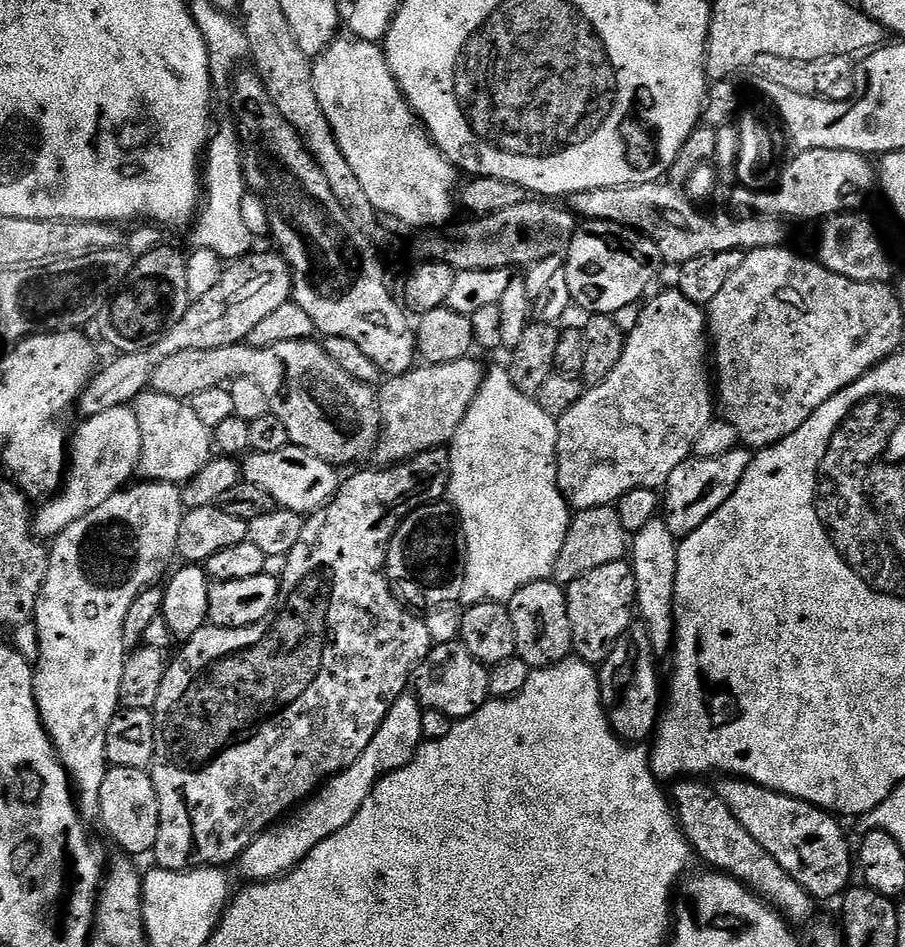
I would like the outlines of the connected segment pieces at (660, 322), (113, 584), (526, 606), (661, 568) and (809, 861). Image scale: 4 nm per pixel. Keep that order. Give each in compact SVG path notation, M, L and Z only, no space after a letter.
M677 290L664 292L661 296L656 296L641 311L638 326L630 333L627 333L622 358L618 362L618 366L614 366L614 374L610 374L610 378L606 378L606 382L589 387L585 391L584 397L578 402L574 402L574 406L570 406L570 410L566 410L566 414L558 417L556 425L558 426L558 486L560 493L564 495L564 500L573 509L593 508L594 506L606 506L607 504L615 505L626 494L630 494L630 490L635 488L655 488L663 489L668 483L670 474L674 474L674 470L678 470L678 466L682 466L682 462L686 462L693 455L692 447L694 442L698 442L698 434L702 434L702 430L706 430L706 426L714 419L714 384L710 379L710 344L706 339L706 312L701 305L688 301L683 294Z
M139 483L115 492L110 499L102 502L102 506L98 506L98 510L90 510L86 518L78 518L78 522L66 526L66 530L51 541L46 582L36 603L34 623L40 643L40 659L34 664L36 705L40 721L44 723L56 750L56 757L68 771L76 806L88 822L99 817L102 782L110 767L106 734L120 708L122 670L126 659L126 614L130 614L132 603L149 588L157 587L173 567L172 559L175 561L178 556L178 530L182 530L182 518L186 511L181 489L177 485Z
M549 578L530 582L530 586L522 586L506 602L510 618L514 621L514 642L516 643L516 655L526 662L526 666L532 669L549 668L558 662L569 659L573 655L572 635L570 634L570 614L568 613L569 593L555 579Z
M663 515L654 517L642 530L634 533L630 540L630 563L636 583L636 612L639 623L650 634L650 646L657 654L671 653L676 638L674 618L674 586L678 578L678 537L666 526Z
M739 778L721 779L721 784L715 785L716 793L730 806L730 814L742 822L742 827L749 832L766 854L798 882L817 901L832 900L845 893L854 880L854 844L848 841L848 836L844 833L844 828L839 819L831 812L825 812L824 809L814 806L810 802L802 802L798 798L790 798L781 792L775 792L769 788L763 788L757 784L749 784L746 780Z

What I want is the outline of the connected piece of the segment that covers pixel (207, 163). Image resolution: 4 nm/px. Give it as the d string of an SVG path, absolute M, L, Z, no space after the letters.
M216 136L209 141L204 156L204 201L191 229L196 248L213 250L214 254L226 262L234 262L249 255L254 248L252 232L244 222L242 154L238 146L239 139L234 138Z

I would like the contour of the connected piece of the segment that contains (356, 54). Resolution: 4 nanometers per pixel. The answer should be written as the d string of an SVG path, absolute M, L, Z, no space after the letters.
M337 38L332 41L332 44L320 56L315 57L312 64L312 80L314 94L317 95L318 105L320 105L322 113L326 116L326 120L332 127L334 138L337 139L337 144L345 155L346 162L350 164L354 175L359 181L359 185L366 192L370 202L380 214L385 216L393 216L396 220L401 220L404 224L409 224L412 228L420 228L419 230L432 230L437 226L444 226L453 219L452 207L458 204L458 184L456 188L456 176L458 177L458 169L455 164L452 164L445 158L443 152L432 143L432 137L428 135L427 128L420 122L420 117L412 111L404 95L400 93L400 88L396 84L394 74L390 70L390 66L384 58L383 47L379 43L371 40L357 40L355 38Z

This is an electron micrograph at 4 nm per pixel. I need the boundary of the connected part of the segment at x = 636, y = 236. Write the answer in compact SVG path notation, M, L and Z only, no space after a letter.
M589 220L581 223L572 236L562 276L568 281L577 309L585 308L588 314L613 317L622 307L641 299L639 296L651 286L656 267L661 264L658 246L642 233L625 228L623 224Z

